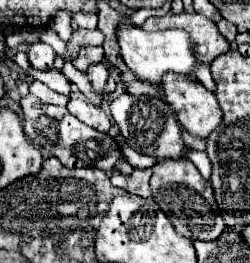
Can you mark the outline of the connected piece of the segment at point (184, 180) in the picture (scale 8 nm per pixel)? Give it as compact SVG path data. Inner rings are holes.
M164 159L162 163L156 163L152 167L154 175L150 179L150 187L152 187L152 197L154 201L160 205L160 209L168 215L168 219L172 221L174 229L188 237L188 239L218 239L224 231L224 219L218 211L216 199L214 199L214 191L210 187L210 183L200 175L200 171L196 169L196 165L188 159Z

